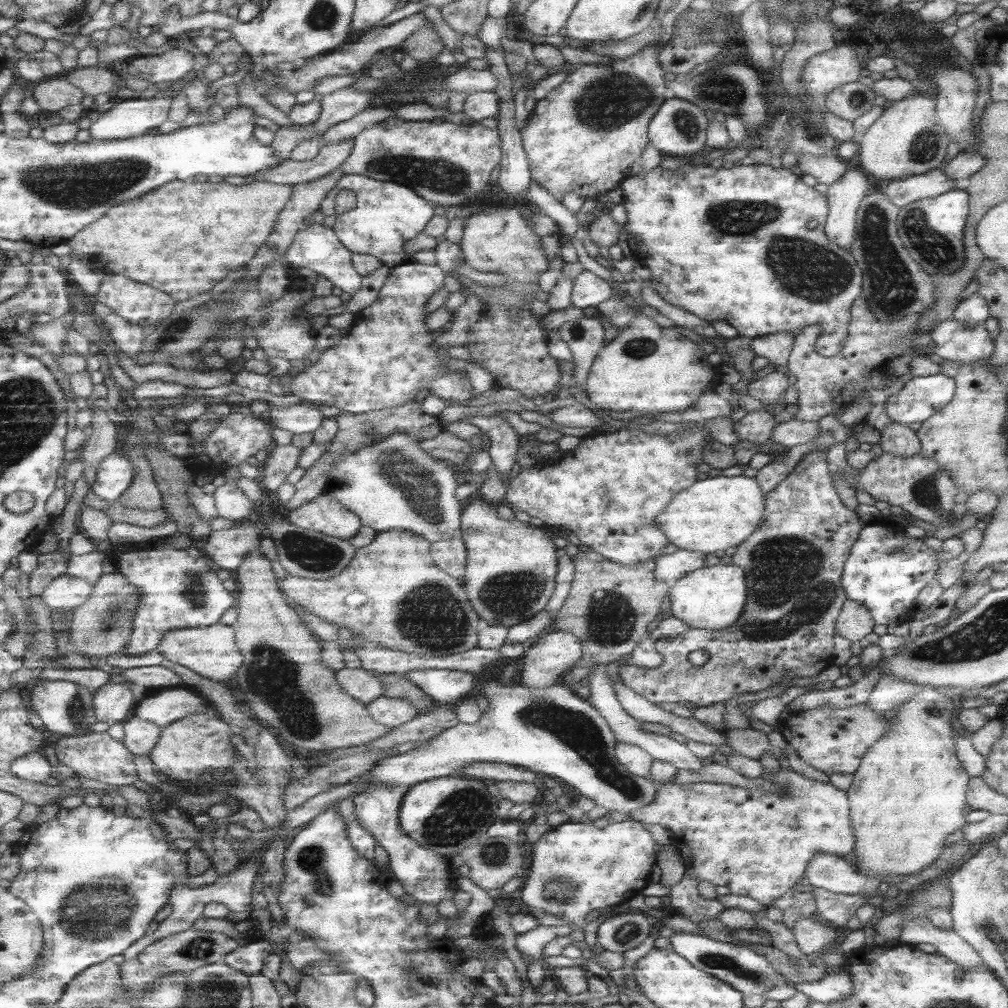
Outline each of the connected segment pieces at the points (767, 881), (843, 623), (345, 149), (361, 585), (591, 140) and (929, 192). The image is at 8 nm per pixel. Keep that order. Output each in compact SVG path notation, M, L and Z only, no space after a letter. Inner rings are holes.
M782 766L782 769L777 773L771 773L765 769L765 773L761 776L762 779L770 779L775 782L777 786L772 788L772 791L754 791L746 790L746 788L730 787L730 786L710 786L708 783L693 782L690 784L678 784L678 783L664 783L660 786L658 793L656 793L656 799L652 804L636 810L629 814L635 821L648 824L660 824L664 828L668 828L672 832L672 837L676 836L676 840L680 842L679 852L686 865L686 872L683 879L672 886L666 886L670 889L670 900L672 908L676 909L679 914L688 918L692 922L704 922L704 920L710 920L710 912L694 912L694 898L698 898L698 881L711 882L714 886L727 886L730 890L730 894L738 894L738 896L750 896L754 898L756 902L760 902L764 906L770 906L776 899L780 898L780 895L787 893L794 884L797 884L804 877L805 866L811 859L814 853L830 853L836 856L848 856L852 854L855 847L855 836L853 833L852 825L849 819L849 801L845 791L840 791L831 782L816 781L804 777L802 773L793 771L786 766ZM776 788L782 790L782 795L776 795Z
M846 599L835 620L835 632L854 643L868 636L874 625L871 614L863 604Z
M348 139L339 143L323 145L321 153L312 160L298 161L292 158L285 160L278 167L255 175L250 180L256 182L276 182L276 184L308 184L320 180L332 171L342 167L350 158L355 147L355 139Z
M381 531L373 544L357 550L358 556L342 575L330 580L288 575L281 581L283 592L294 605L302 606L342 628L350 628L364 642L380 643L386 649L415 654L430 652L440 656L472 651L476 648L479 613L469 598L464 581L444 572L436 564L433 546L430 540L416 532Z
M660 45L646 46L634 56L612 59L608 67L602 64L578 65L558 88L552 90L544 100L536 102L521 130L522 146L534 183L545 188L559 201L566 194L578 194L589 199L615 190L631 175L632 164L649 144L648 124L669 96L664 70L658 62L660 48Z
M935 169L908 179L885 184L880 190L898 208L915 200L935 197L952 189L957 182L950 180L940 169Z

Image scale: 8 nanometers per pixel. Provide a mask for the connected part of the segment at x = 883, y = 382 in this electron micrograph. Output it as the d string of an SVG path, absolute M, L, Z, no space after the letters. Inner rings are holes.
M862 296L852 303L847 329L843 347L834 356L822 356L815 349L815 342L821 334L818 326L807 326L796 332L787 361L790 374L796 376L793 386L798 390L798 410L792 418L818 422L825 416L840 416L857 396L867 394L871 405L864 422L876 430L884 430L893 423L884 412L885 395L899 391L913 377L910 362L916 356L933 354L932 330L927 333L919 331L918 315L902 318L898 322L880 322L872 316L867 300ZM922 348L926 351L919 353Z

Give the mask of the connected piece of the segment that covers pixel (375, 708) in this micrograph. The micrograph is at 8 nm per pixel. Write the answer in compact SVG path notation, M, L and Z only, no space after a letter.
M387 696L373 700L368 708L377 721L385 725L392 725L395 729L421 714L409 700Z

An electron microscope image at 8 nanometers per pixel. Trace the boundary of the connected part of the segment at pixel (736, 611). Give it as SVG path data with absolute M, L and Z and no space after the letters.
M720 563L716 566L697 568L670 586L667 595L670 601L668 612L678 620L685 622L688 628L720 630L731 627L732 623L740 616L747 594L745 575L739 566Z

